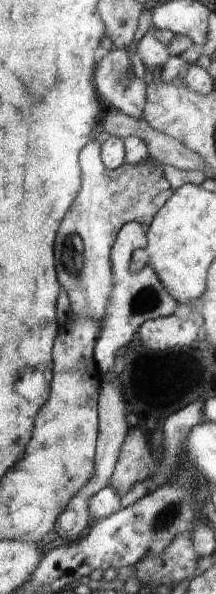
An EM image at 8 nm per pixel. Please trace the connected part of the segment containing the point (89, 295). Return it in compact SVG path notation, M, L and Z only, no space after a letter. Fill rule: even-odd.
M91 139L83 147L83 151L79 153L79 165L81 165L81 177L83 177L81 191L79 191L75 203L71 205L71 209L67 211L63 223L61 223L59 231L57 231L57 239L55 239L55 269L57 269L59 283L63 285L63 289L69 295L72 313L75 313L75 315L87 315L87 317L93 315L99 321L99 325L101 325L101 321L105 317L105 307L107 307L111 291L113 291L113 271L111 271L110 258L111 247L115 243L117 231L128 222L139 223L147 228L155 218L155 213L173 195L171 185L164 177L163 166L153 158L138 165L126 163L118 169L111 170L101 162L101 145L98 139Z

